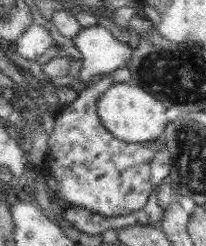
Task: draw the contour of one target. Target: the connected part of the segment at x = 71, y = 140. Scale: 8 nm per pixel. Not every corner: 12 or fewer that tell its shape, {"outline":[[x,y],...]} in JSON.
{"outline":[[94,80],[55,112],[45,177],[57,210],[144,208],[154,141],[116,138]]}

